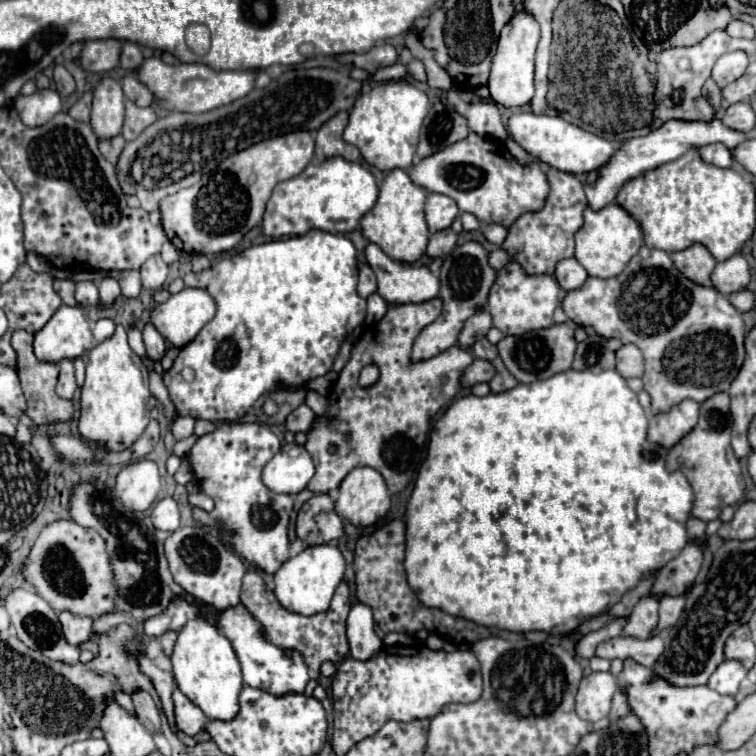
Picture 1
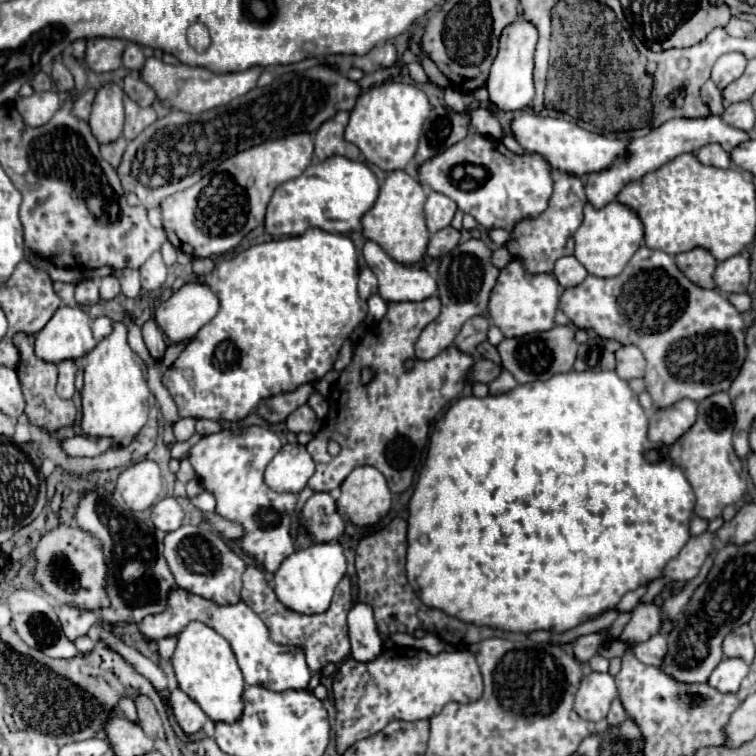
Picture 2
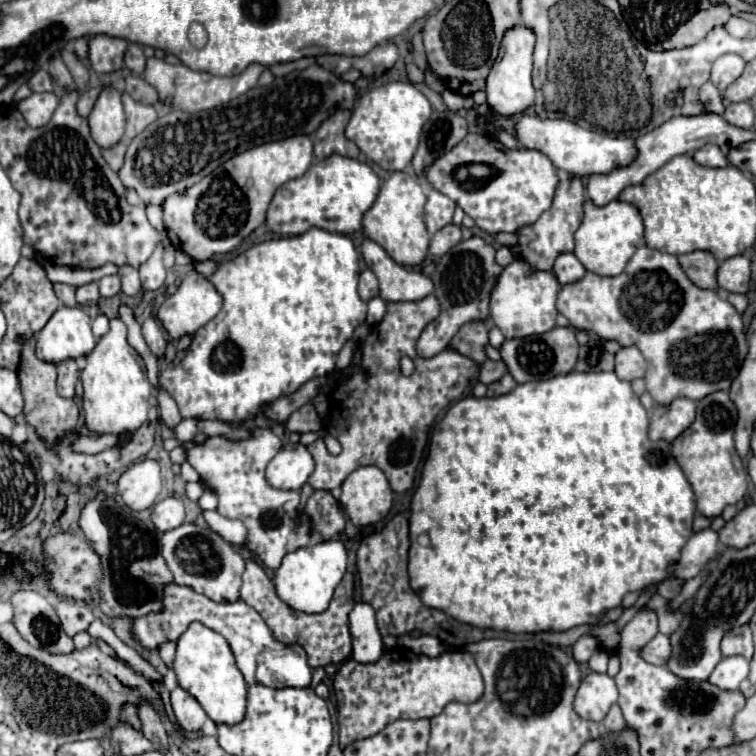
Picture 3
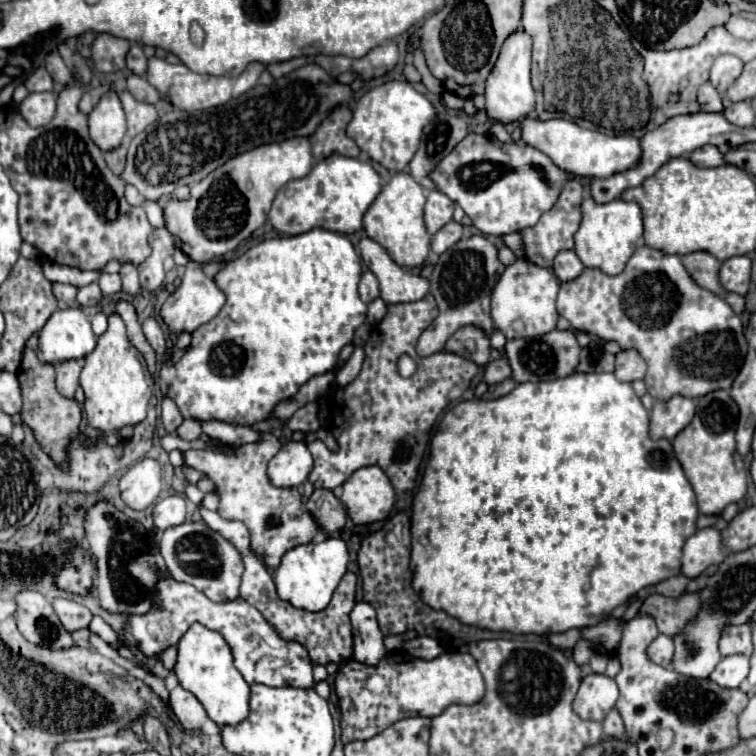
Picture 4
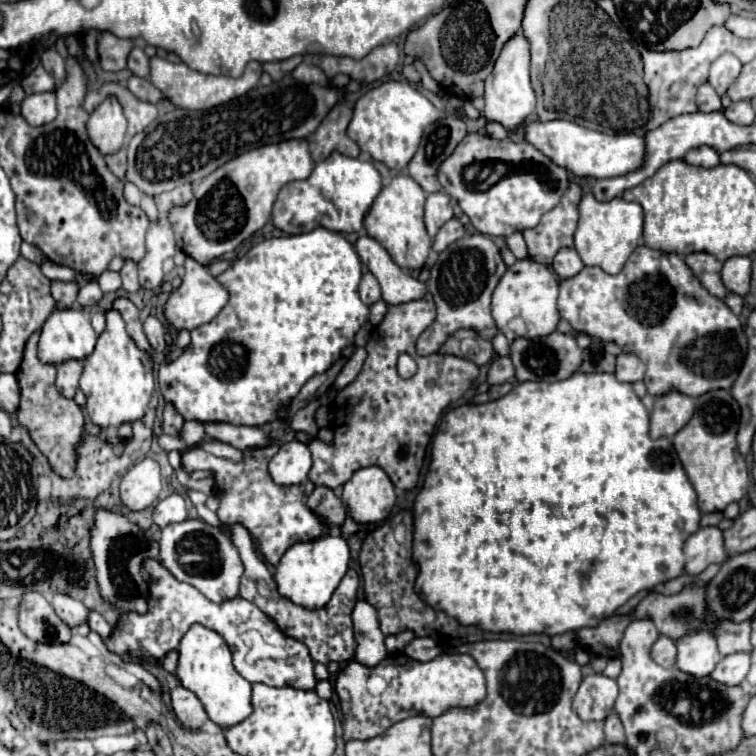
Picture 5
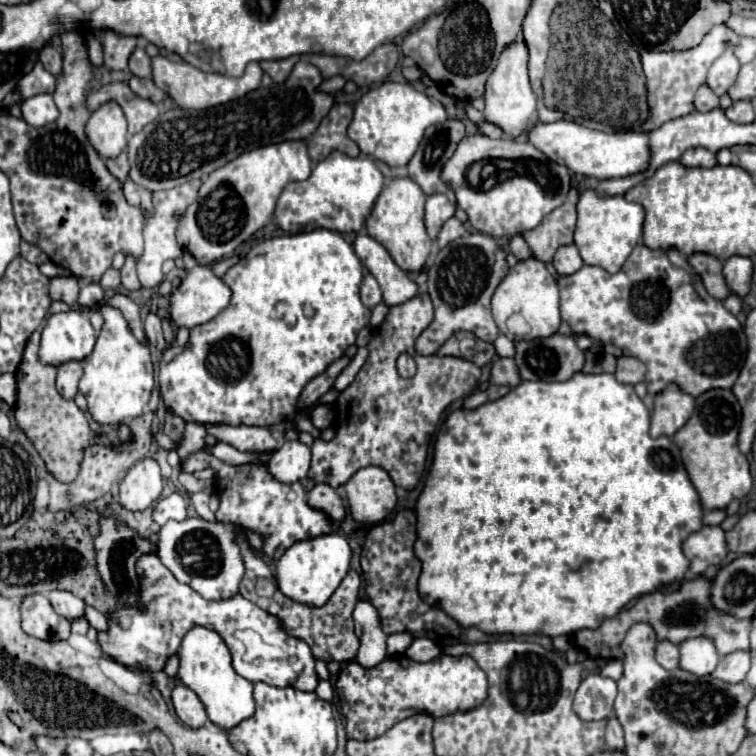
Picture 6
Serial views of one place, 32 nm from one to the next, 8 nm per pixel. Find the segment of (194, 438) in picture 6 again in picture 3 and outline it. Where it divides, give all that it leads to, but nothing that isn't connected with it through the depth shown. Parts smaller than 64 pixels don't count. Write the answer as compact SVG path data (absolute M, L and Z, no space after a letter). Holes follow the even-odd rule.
M194 418L182 420L182 422L180 422L180 424L174 428L176 438L178 438L178 440L184 440L184 442L194 440L194 436L196 436L198 432L200 432L200 430L198 430L198 420L194 420Z

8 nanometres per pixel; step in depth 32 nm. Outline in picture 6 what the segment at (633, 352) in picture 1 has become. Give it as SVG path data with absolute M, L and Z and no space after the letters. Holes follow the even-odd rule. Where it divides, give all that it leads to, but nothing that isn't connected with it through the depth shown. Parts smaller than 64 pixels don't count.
M622 356L618 358L618 370L616 370L616 380L622 384L638 384L646 376L646 366L644 362L632 358L632 356Z

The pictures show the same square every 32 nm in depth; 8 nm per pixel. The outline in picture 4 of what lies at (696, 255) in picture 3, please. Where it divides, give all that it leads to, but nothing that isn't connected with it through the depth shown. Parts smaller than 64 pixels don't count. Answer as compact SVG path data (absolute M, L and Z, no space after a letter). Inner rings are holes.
M692 252L682 256L682 262L686 266L686 270L690 272L690 276L706 290L716 292L716 296L724 296L726 290L720 286L718 280L718 270L720 270L720 262L708 254L708 252Z

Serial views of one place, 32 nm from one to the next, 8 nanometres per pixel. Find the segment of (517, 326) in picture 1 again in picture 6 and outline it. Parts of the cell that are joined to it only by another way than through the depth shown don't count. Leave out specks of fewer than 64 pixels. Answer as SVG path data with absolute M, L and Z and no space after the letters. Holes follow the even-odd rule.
M530 258L530 260L518 262L516 266L512 266L508 276L496 288L496 292L492 296L492 316L494 316L500 332L506 334L510 340L514 340L514 342L518 342L518 340L536 340L536 338L552 336L552 334L558 332L558 328L560 328L560 308L558 308L558 302L560 302L560 298L558 298L556 278L548 272L548 268L540 260ZM514 314L522 314L522 318L530 326L530 334L518 336L518 334L510 332L506 322Z

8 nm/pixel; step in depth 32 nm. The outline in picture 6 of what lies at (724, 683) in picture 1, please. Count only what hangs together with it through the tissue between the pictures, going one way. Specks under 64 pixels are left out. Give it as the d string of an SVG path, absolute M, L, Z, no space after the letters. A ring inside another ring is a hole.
M732 652L720 660L712 676L728 684L738 684L746 678L748 670L750 670L750 652Z

